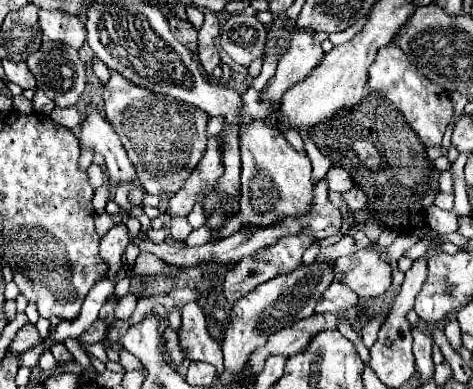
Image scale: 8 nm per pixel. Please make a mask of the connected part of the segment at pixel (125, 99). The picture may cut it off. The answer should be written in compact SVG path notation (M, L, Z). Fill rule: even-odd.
M116 70L110 72L102 98L106 120L120 136L132 166L136 166L142 186L150 194L180 190L206 150L206 134L202 128L206 128L210 116L204 114L204 110L196 110L196 106L152 94L150 90L126 82L126 78L120 78Z

